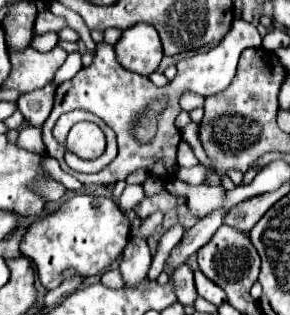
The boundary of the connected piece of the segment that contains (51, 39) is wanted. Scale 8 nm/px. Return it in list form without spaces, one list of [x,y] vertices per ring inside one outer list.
[[[52,32],[42,34],[42,36],[34,36],[34,40],[30,42],[30,46],[36,48],[38,52],[50,52],[56,44],[58,44],[58,36]]]

